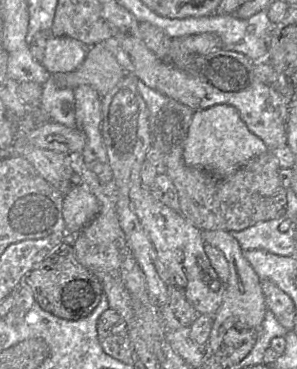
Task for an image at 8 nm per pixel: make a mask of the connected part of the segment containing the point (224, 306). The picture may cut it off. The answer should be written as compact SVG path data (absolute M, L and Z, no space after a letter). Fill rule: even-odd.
M203 230L202 237L205 244L210 244L223 252L229 266L229 279L221 306L214 315L210 331L211 339L218 337L219 329L225 322L235 323L234 327L237 328L258 329L264 320L267 306L261 288L261 280L244 257L244 251L239 242L225 230Z

